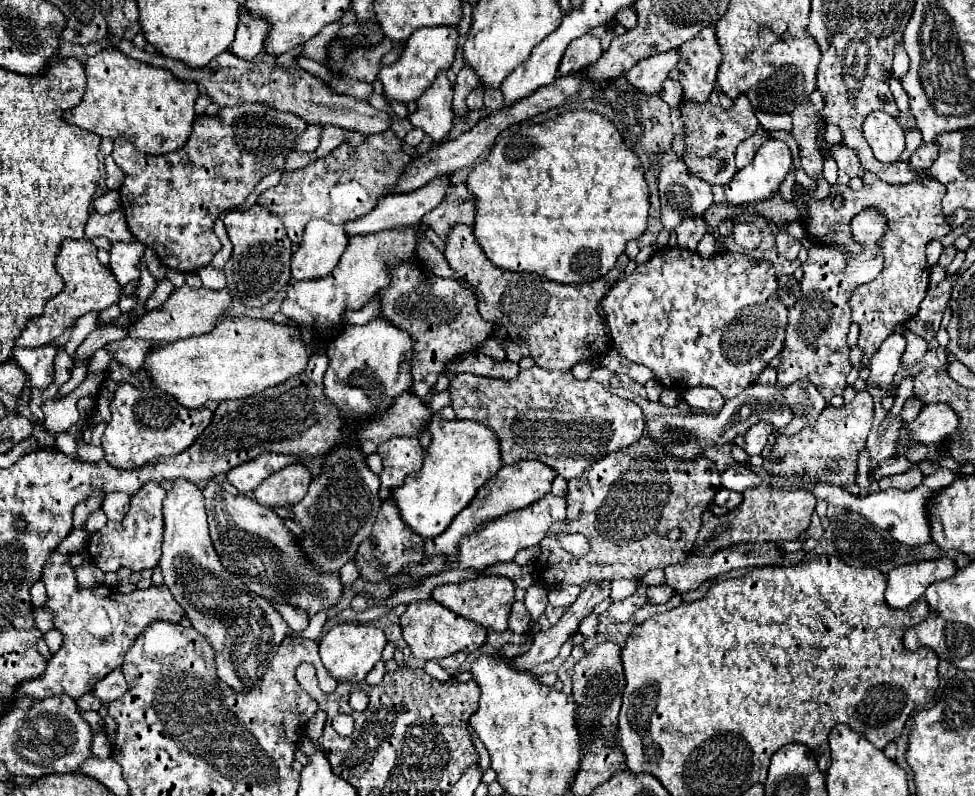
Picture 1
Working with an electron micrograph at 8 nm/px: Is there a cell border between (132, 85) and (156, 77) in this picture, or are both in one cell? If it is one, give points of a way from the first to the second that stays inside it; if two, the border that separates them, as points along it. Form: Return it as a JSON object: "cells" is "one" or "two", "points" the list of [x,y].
{"cells":"one","points":[[143,75]]}

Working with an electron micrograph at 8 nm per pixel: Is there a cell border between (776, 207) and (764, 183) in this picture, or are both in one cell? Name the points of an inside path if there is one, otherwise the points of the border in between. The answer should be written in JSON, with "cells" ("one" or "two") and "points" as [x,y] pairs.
{"cells":"two","points":[[751,204],[762,202],[765,200],[770,200],[779,193]]}

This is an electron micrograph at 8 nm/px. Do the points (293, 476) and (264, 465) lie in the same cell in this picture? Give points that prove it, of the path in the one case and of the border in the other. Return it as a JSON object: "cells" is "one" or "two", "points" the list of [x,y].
{"cells":"two","points":[[251,496],[271,474],[281,471],[291,464],[303,462]]}

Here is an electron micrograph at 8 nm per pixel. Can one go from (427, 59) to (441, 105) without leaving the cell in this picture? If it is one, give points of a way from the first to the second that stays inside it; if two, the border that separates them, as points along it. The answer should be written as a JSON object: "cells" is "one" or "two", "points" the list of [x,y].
{"cells":"two","points":[[417,101],[423,95],[423,92],[435,82],[437,76],[447,71]]}

